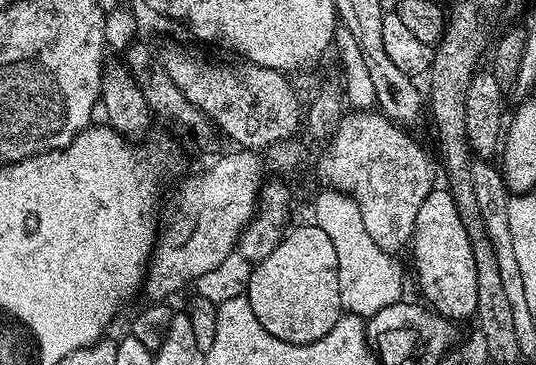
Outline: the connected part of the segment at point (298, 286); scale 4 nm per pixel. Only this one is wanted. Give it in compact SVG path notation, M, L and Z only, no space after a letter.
M316 223L308 224L298 229L290 228L279 247L275 247L275 251L271 251L265 261L252 266L247 290L249 306L255 319L259 319L259 323L263 323L265 330L275 335L275 339L283 339L292 345L309 345L323 339L323 335L327 335L327 331L331 331L331 327L335 327L335 323L343 316L335 247Z

